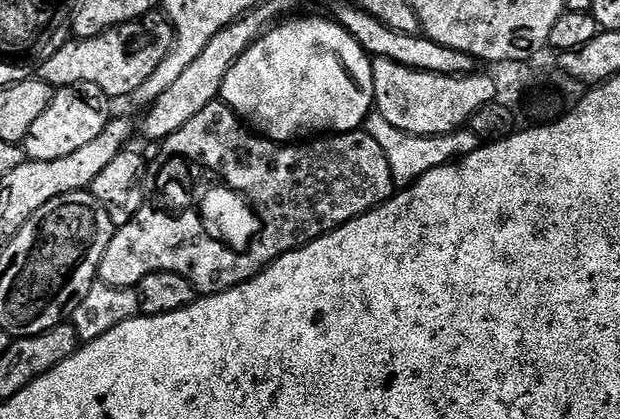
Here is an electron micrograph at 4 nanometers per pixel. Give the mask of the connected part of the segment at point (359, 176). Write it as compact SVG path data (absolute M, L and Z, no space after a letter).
M217 100L209 104L209 108L197 112L197 116L193 116L193 120L185 124L185 128L173 132L173 136L164 139L163 144L182 154L191 154L191 158L199 158L199 162L207 162L207 166L215 167L215 170L223 170L223 174L227 174L227 182L231 182L227 186L237 188L235 198L239 198L243 204L255 202L255 208L261 218L253 218L251 224L247 224L247 230L233 234L239 240L239 250L243 252L247 248L245 254L251 256L243 256L243 260L239 260L239 256L235 256L235 260L229 258L229 252L217 244L221 240L219 235L210 235L207 232L202 215L194 210L203 202L203 195L197 190L189 198L188 210L172 213L168 226L139 226L138 221L133 221L127 226L118 227L111 237L105 256L101 256L98 281L117 289L135 288L141 280L145 280L145 276L153 272L177 272L185 276L185 280L192 282L200 295L220 294L241 285L242 282L256 278L259 273L253 270L253 266L267 269L282 254L288 254L290 250L300 250L313 240L339 230L346 222L368 214L376 206L382 206L396 193L393 172L389 172L389 160L385 160L385 152L381 152L377 140L373 140L373 136L369 136L366 129L350 130L347 134L332 133L330 136L316 138L319 138L316 142L304 141L302 144L272 142L271 139L262 137L248 128L244 119L233 113L226 102Z

